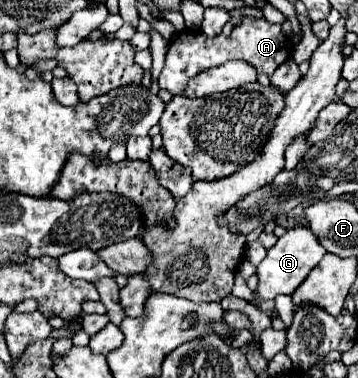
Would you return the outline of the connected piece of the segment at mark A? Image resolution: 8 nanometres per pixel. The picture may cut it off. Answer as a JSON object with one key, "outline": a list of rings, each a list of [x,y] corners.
{"outline":[[[242,16],[242,20],[233,30],[231,35],[217,35],[217,37],[205,37],[205,33],[201,31],[179,31],[175,33],[175,37],[169,43],[167,49],[167,61],[165,61],[165,69],[159,75],[159,87],[171,93],[171,95],[181,95],[185,91],[185,85],[191,77],[195,77],[197,73],[217,67],[225,61],[231,59],[241,59],[247,61],[249,65],[253,65],[257,69],[259,75],[273,75],[273,71],[285,63],[291,57],[291,43],[289,37],[281,31],[281,25],[271,25],[264,18],[251,19]]]}

